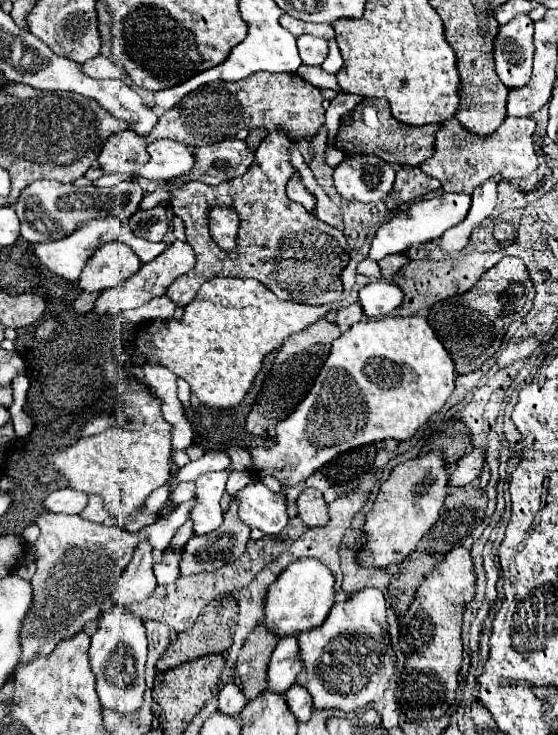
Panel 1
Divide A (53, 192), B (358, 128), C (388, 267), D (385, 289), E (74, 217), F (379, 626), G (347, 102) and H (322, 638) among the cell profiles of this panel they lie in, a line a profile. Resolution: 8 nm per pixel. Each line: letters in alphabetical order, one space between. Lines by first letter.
A E
B
C
D
F H
G

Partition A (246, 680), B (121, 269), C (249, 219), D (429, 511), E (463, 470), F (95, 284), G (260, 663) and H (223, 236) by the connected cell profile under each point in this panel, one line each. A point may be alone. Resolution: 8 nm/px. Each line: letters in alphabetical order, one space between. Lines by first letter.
A G
B F
C
D
E
H

